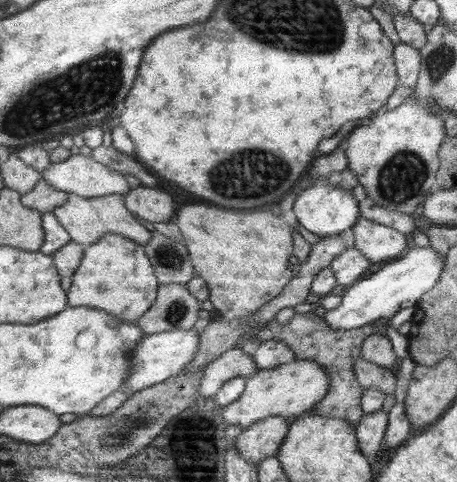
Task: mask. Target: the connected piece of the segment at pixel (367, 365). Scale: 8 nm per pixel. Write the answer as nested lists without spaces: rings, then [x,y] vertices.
[[[361,355],[353,358],[353,373],[360,388],[377,388],[382,394],[393,394],[395,389],[394,369],[382,368],[364,360]]]

